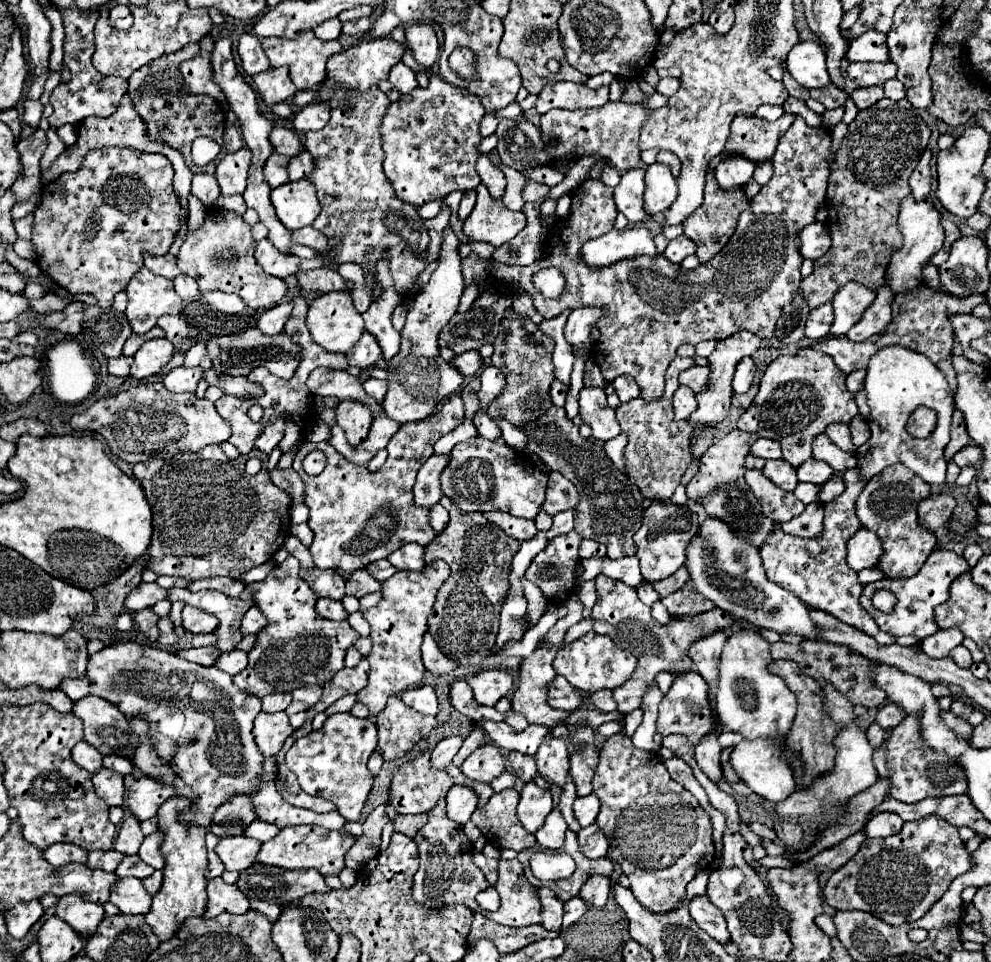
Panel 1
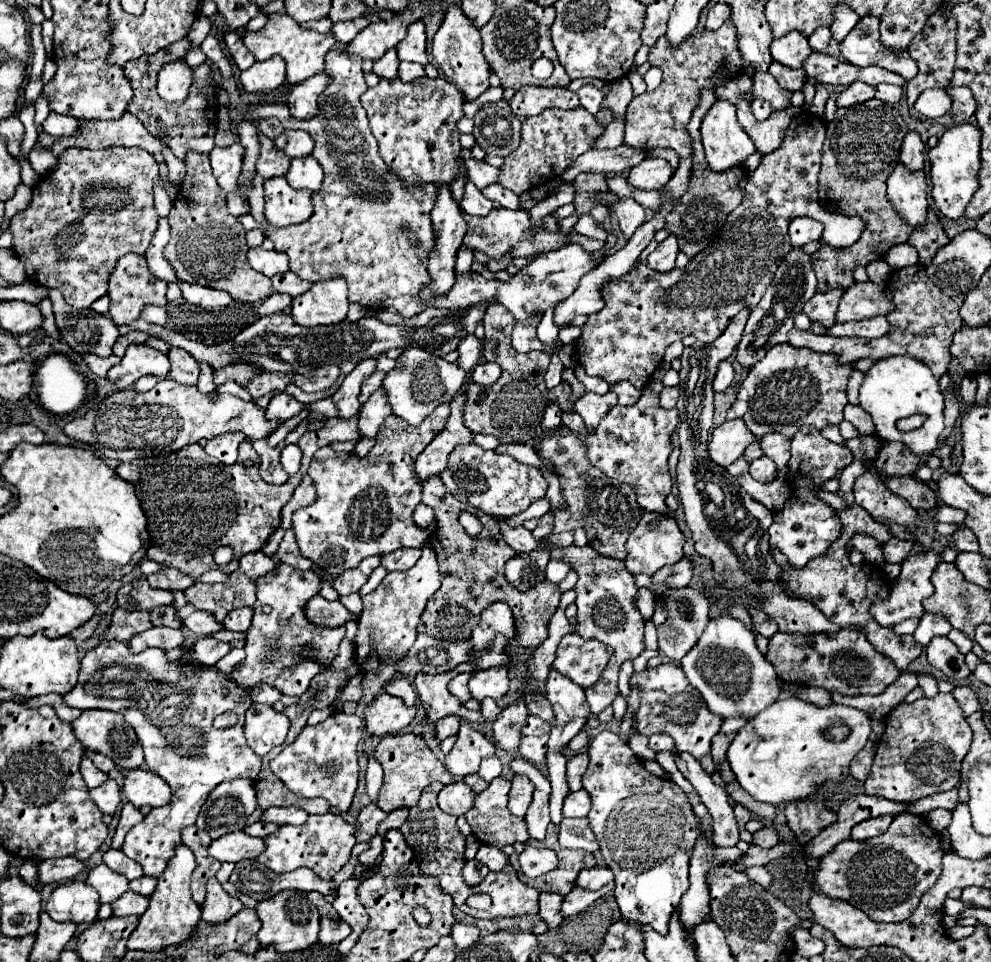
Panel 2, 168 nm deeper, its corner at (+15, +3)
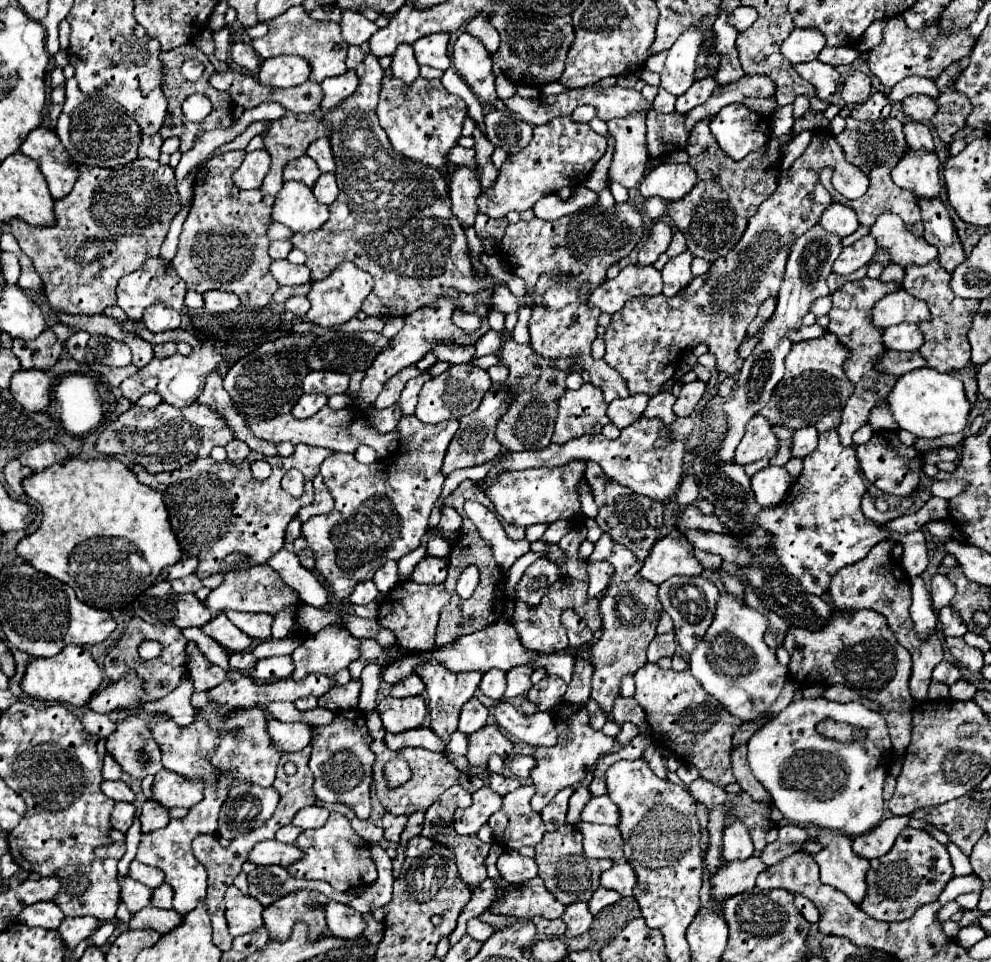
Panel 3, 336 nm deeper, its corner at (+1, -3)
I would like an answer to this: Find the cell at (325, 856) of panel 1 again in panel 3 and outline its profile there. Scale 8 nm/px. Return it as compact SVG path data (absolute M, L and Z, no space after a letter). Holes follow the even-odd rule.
M332 812L328 822L322 828L304 830L296 840L296 846L304 852L304 858L300 862L294 862L292 866L288 866L288 872L294 878L324 880L334 890L340 890L340 892L346 892L346 890L358 888L358 886L368 886L378 878L376 864L370 858L368 842L362 840L352 830L348 818L338 812Z

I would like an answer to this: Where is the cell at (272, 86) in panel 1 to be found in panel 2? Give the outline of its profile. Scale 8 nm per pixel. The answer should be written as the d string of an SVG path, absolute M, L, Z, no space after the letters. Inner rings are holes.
M272 56L264 62L254 62L248 70L240 74L240 82L246 92L274 92L284 84L286 68L280 56Z

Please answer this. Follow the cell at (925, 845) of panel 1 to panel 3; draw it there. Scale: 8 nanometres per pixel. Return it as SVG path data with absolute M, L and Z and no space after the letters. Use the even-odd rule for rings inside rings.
M904 828L888 854L870 862L868 894L860 908L882 922L900 922L910 918L920 906L936 902L940 892L952 878L952 862L946 846L934 840L924 830Z

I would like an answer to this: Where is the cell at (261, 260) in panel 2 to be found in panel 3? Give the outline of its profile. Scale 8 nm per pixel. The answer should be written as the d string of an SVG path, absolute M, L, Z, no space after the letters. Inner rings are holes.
M274 260L270 266L270 272L278 280L278 284L284 284L284 286L296 286L296 284L310 282L310 268L294 266L288 260Z

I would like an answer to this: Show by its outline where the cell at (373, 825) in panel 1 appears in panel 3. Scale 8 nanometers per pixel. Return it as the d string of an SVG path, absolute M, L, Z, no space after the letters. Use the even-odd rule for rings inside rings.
M386 812L384 818L382 818L382 826L384 826L384 838L392 844L398 844L400 842L400 834L406 826L406 816L396 816L396 814L390 814Z

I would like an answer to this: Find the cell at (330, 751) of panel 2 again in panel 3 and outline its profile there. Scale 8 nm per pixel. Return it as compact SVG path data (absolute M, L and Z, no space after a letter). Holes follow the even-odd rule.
M358 710L336 714L326 726L312 728L312 756L310 770L314 774L314 794L322 802L342 802L360 818L370 816L370 782L374 752L370 750L372 738L368 734L364 716Z

